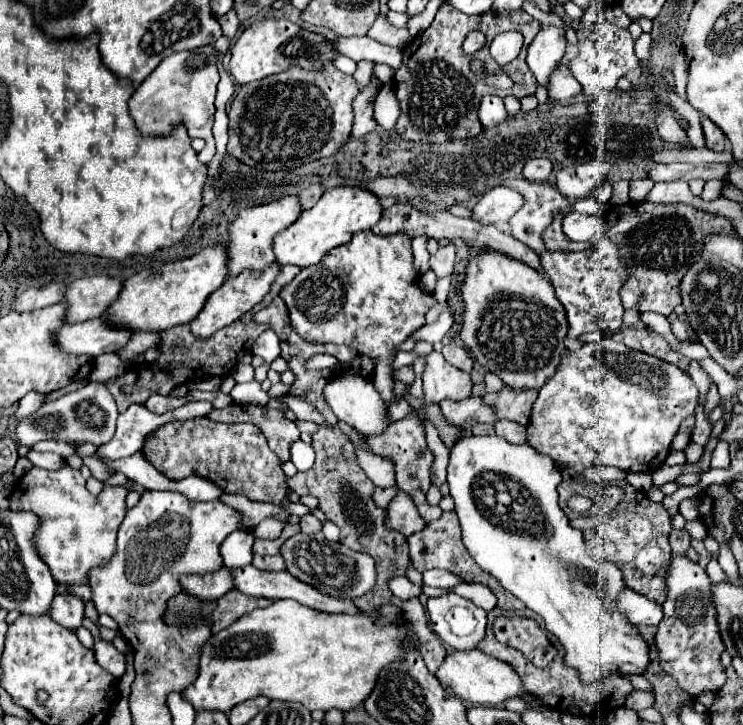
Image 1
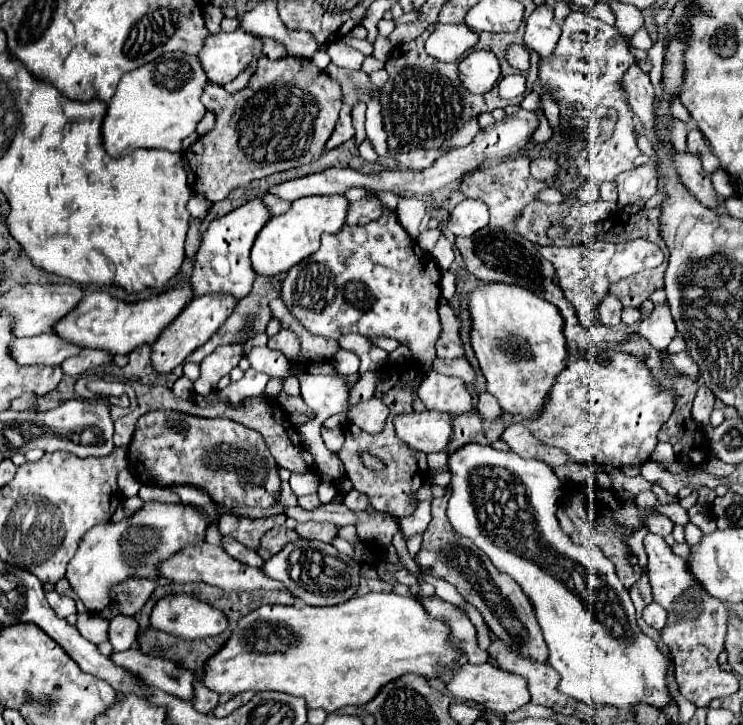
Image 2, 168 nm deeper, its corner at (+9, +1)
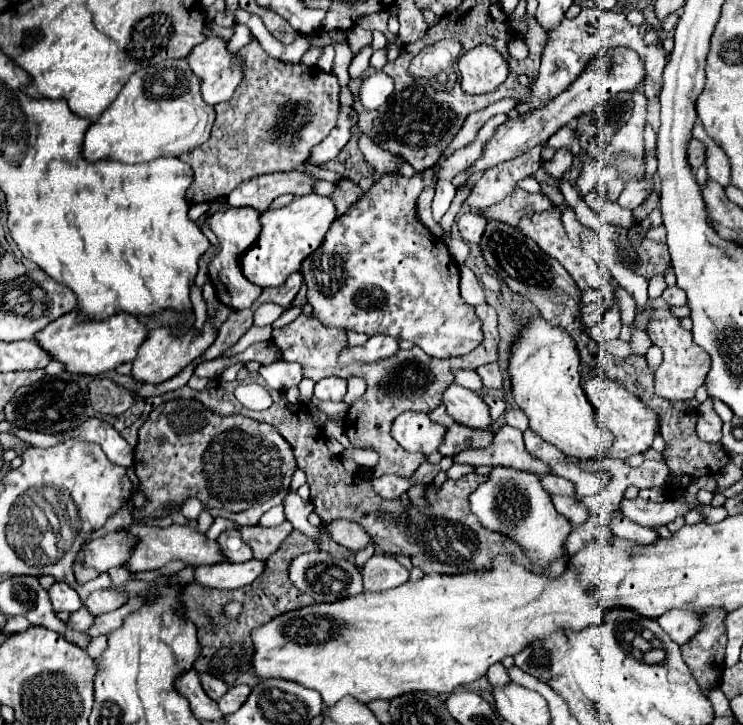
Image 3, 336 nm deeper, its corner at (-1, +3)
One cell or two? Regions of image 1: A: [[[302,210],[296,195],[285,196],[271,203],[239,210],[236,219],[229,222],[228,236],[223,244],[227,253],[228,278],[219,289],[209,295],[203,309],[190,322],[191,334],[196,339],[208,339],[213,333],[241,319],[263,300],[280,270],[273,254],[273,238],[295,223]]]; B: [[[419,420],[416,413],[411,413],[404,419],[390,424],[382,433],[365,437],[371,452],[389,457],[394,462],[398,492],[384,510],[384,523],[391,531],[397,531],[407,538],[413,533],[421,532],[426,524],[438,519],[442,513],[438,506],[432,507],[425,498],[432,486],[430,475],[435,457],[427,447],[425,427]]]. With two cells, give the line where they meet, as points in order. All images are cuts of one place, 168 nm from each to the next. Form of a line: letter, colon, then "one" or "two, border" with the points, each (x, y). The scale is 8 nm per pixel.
A: two, border (275, 262), (262, 270), (244, 269), (239, 274), (228, 278)
B: two, border (398, 490), (404, 491), (410, 497), (418, 514), (426, 523)

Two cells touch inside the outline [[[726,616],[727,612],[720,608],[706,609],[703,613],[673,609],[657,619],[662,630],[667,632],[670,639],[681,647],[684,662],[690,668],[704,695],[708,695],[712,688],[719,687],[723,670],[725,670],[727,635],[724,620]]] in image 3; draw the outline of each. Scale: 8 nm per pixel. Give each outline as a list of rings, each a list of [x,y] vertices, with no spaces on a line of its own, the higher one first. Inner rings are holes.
[[[712,608],[699,613],[704,627],[681,647],[681,654],[696,678],[701,692],[708,695],[714,687],[719,687],[725,670],[725,650],[727,649],[724,609]]]
[[[673,609],[662,614],[657,622],[670,639],[680,647],[694,638],[695,634],[704,627],[699,613],[692,611]]]

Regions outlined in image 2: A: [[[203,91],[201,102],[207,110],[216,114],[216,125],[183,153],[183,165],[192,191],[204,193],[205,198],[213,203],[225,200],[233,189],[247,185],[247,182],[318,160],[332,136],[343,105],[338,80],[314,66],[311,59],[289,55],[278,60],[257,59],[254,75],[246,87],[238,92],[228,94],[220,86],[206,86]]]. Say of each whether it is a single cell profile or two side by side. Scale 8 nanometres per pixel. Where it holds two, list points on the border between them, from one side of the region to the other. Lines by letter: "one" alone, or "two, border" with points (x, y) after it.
A: one

